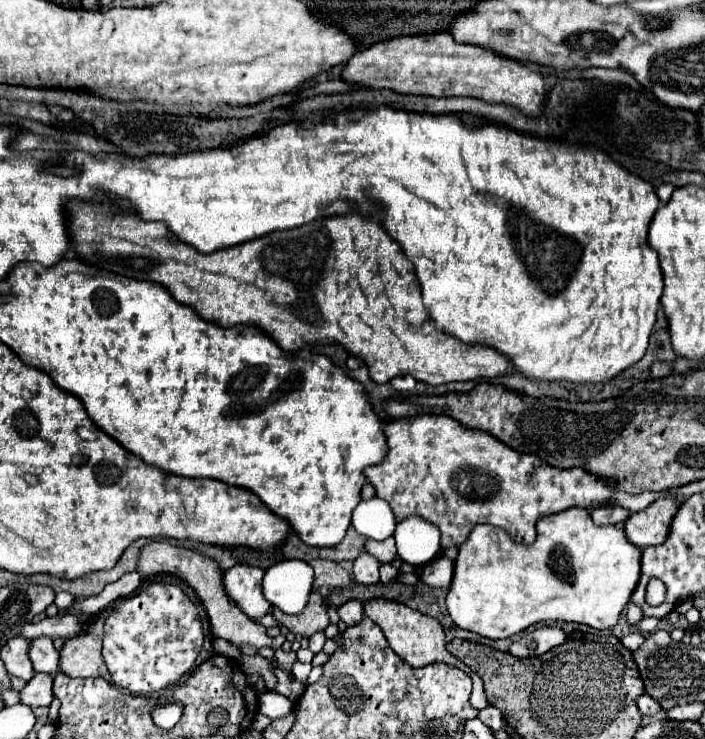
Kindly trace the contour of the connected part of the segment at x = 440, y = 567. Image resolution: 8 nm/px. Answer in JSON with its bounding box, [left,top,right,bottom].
[418,556,454,588]

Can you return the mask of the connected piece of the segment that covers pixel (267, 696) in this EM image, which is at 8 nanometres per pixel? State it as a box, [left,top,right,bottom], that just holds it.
[258,690,294,720]

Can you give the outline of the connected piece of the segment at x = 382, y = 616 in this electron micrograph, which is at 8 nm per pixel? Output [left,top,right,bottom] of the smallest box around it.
[364,598,488,710]

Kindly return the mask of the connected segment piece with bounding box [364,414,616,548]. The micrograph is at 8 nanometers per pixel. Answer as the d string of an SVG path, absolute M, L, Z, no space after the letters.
M422 414L418 418L402 418L386 424L384 428L388 454L378 466L364 470L368 482L374 486L376 496L386 500L396 516L396 522L408 516L420 516L440 530L442 548L460 546L476 524L492 524L510 534L518 544L532 544L536 538L536 522L546 514L556 514L572 506L578 508L602 508L610 504L610 496L616 486L610 480L594 476L586 470L554 468L532 454L518 454L492 434L476 428L466 428L450 416Z

